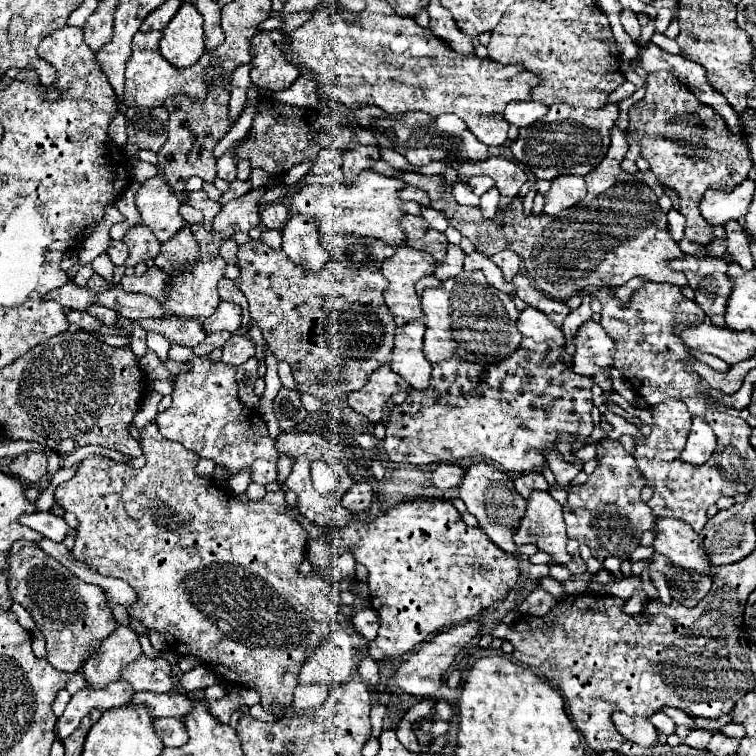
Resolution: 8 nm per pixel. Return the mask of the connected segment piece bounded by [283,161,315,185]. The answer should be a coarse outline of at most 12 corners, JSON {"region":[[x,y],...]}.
{"region":[[315,161],[292,167],[283,182],[293,185],[315,165]]}

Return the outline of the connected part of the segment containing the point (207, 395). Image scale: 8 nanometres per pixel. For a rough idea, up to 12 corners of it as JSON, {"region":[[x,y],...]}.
{"region":[[171,343],[161,435],[231,475],[277,481],[265,421],[239,401],[235,367]]}

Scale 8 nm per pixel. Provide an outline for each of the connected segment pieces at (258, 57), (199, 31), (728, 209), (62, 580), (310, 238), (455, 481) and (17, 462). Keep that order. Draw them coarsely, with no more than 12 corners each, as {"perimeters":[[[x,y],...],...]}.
{"perimeters":[[[281,31],[251,39],[251,81],[285,91],[299,69],[281,53]],[[183,3],[163,29],[161,55],[189,67],[205,51],[201,13]],[[753,187],[731,191],[709,189],[701,215],[713,225],[745,217]],[[15,541],[13,601],[77,671],[117,627],[101,587]],[[293,215],[283,229],[283,253],[307,271],[329,261],[309,217]],[[455,463],[437,465],[433,485],[439,489],[459,485],[463,473]],[[21,453],[11,475],[37,483],[47,473],[45,453]]]}

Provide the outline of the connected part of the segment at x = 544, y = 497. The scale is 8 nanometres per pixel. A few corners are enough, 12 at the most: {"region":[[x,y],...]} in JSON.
{"region":[[533,491],[515,543],[569,563],[563,507]]}

